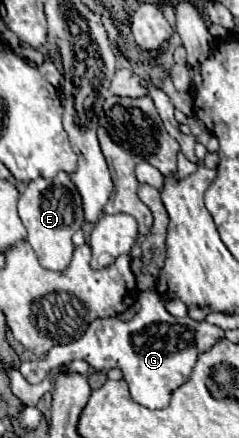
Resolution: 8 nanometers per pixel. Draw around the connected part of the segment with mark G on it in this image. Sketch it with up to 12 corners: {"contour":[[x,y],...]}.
{"contour":[[141,292],[127,322],[97,318],[79,340],[21,362],[27,382],[87,360],[121,368],[131,398],[165,408],[223,330],[175,318]]}

